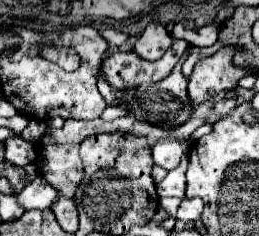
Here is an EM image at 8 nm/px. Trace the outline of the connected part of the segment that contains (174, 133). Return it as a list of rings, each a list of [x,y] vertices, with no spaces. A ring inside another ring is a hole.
[[[123,117],[123,119],[115,119],[115,121],[103,121],[103,119],[93,119],[93,121],[65,121],[63,129],[47,129],[47,133],[41,137],[39,141],[39,153],[45,155],[47,163],[43,167],[43,177],[55,187],[59,189],[59,193],[63,197],[73,199],[77,185],[83,181],[83,163],[79,157],[79,141],[91,137],[91,135],[99,135],[99,133],[131,133],[131,135],[143,135],[147,137],[147,147],[151,149],[157,141],[161,139],[187,139],[199,125],[203,125],[203,117],[193,117],[189,119],[185,125],[179,125],[177,129],[157,129],[155,125],[149,125],[147,121],[135,119],[135,117]]]

